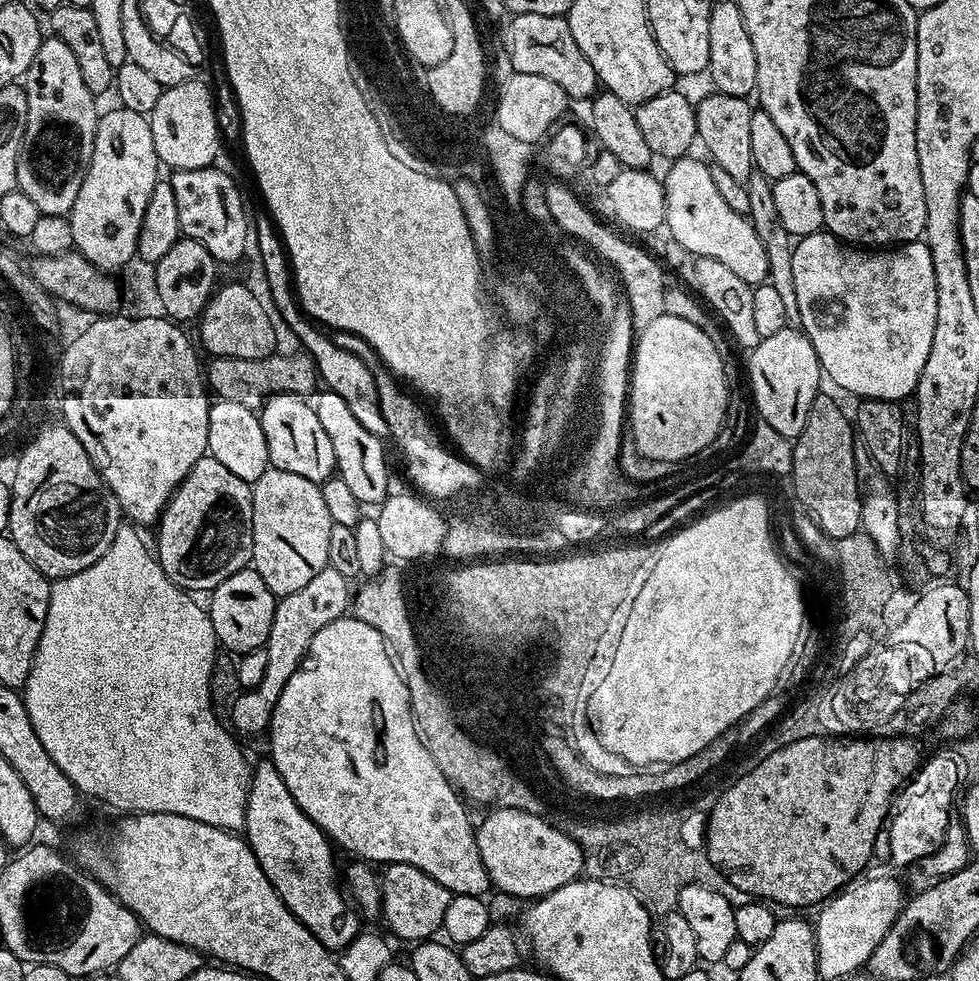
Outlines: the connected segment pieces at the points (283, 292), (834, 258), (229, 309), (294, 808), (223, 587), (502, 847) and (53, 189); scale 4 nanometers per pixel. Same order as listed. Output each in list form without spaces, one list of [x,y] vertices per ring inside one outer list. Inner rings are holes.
[[[265,224],[255,226],[254,237],[266,264],[266,273],[270,280],[270,291],[273,295],[275,311],[280,311],[280,316],[288,323],[289,330],[304,343],[303,351],[311,356],[323,387],[329,392],[338,394],[338,398],[342,398],[342,402],[346,402],[346,406],[350,406],[350,414],[354,414],[354,418],[358,418],[358,422],[362,422],[362,426],[366,430],[370,430],[370,434],[381,438],[387,437],[389,433],[379,405],[378,390],[375,389],[374,378],[371,377],[365,363],[354,354],[339,349],[331,341],[330,336],[321,331],[319,327],[300,323],[300,319],[297,319],[296,312],[292,309],[292,304],[289,304],[287,281],[284,277],[283,261],[280,261],[279,245],[276,245],[275,240],[272,240],[271,231]]]
[[[821,230],[801,236],[795,241],[792,249],[794,258],[794,294],[798,294],[798,324],[804,335],[810,338],[814,350],[820,359],[820,366],[825,377],[828,376],[844,392],[853,392],[856,398],[866,400],[891,400],[904,402],[916,390],[916,383],[922,374],[922,366],[926,366],[926,358],[930,354],[930,342],[934,342],[934,322],[938,318],[938,290],[934,286],[934,262],[930,258],[930,250],[923,239],[911,240],[908,244],[889,247],[887,250],[865,250],[860,246],[844,243],[831,232]]]
[[[235,282],[235,284],[228,284],[223,288],[223,286],[217,287],[215,291],[212,293],[212,297],[208,299],[208,304],[204,307],[203,312],[200,313],[198,317],[198,325],[200,324],[200,340],[199,343],[202,345],[204,343],[204,348],[209,353],[207,354],[209,357],[215,358],[217,356],[225,356],[226,358],[246,358],[247,360],[253,360],[254,358],[266,358],[267,356],[273,355],[277,351],[276,348],[276,328],[272,325],[272,320],[270,317],[269,309],[263,308],[259,303],[257,303],[257,299],[250,294],[250,290],[246,288],[244,284],[241,282]]]
[[[264,758],[260,765],[257,763],[253,767],[242,832],[252,848],[254,858],[258,858],[258,866],[262,866],[262,874],[270,878],[270,886],[274,886],[285,906],[304,923],[310,934],[314,934],[314,938],[318,938],[318,942],[322,942],[322,946],[330,950],[342,950],[354,942],[354,938],[362,931],[362,917],[342,891],[342,876],[338,868],[336,872],[336,860],[332,857],[333,845],[324,831],[300,809],[298,802],[294,802],[290,790],[286,790],[286,782],[282,782],[282,774],[278,774],[271,759]]]
[[[249,566],[230,574],[226,582],[212,589],[206,611],[214,626],[219,647],[232,654],[243,654],[267,645],[270,626],[274,622],[274,610],[278,597],[262,582],[255,568]]]
[[[497,808],[487,815],[476,828],[478,854],[482,854],[489,881],[499,891],[539,898],[581,875],[584,867],[582,849],[566,833],[549,824],[543,815],[513,808]]]
[[[53,35],[41,39],[34,62],[30,62],[28,71],[22,77],[22,87],[26,94],[26,130],[24,141],[20,143],[16,187],[26,194],[26,198],[33,200],[41,216],[68,216],[74,206],[74,198],[78,198],[78,190],[82,190],[86,170],[92,161],[98,119],[97,101],[92,92],[86,90],[86,82],[82,82],[82,74],[70,46]]]

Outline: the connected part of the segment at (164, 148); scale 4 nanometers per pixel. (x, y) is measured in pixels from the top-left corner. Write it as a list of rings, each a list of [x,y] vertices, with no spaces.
[[[199,78],[164,89],[162,98],[158,98],[158,106],[154,106],[150,123],[156,158],[165,169],[198,170],[217,163],[222,145],[221,121],[213,89],[208,89]]]

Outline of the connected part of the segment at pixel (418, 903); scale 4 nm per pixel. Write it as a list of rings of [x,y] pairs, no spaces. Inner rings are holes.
[[[390,864],[383,869],[380,880],[380,910],[382,920],[400,940],[423,942],[435,937],[443,929],[446,906],[450,906],[452,893],[446,890],[430,874],[409,864]]]

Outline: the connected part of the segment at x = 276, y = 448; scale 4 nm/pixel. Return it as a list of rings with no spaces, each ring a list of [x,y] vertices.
[[[270,396],[258,412],[262,434],[266,434],[266,450],[269,465],[290,474],[299,474],[301,478],[310,478],[310,482],[321,485],[336,472],[334,446],[318,422],[315,407],[307,399],[299,396]]]

